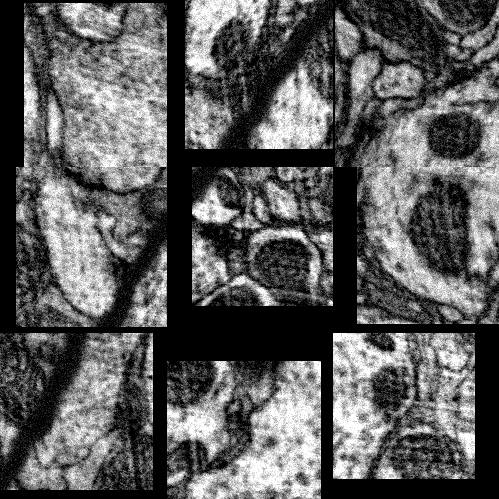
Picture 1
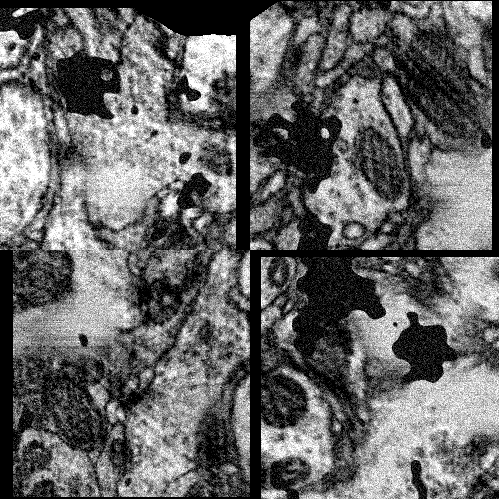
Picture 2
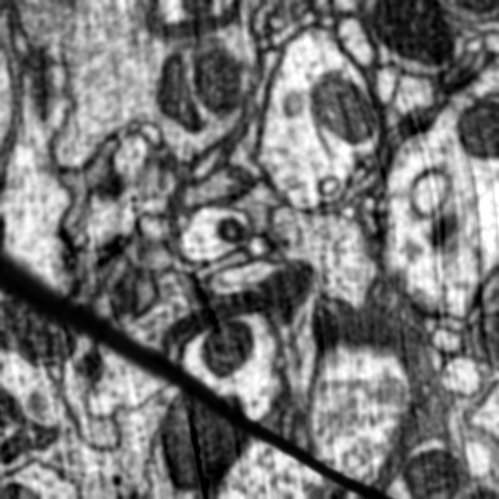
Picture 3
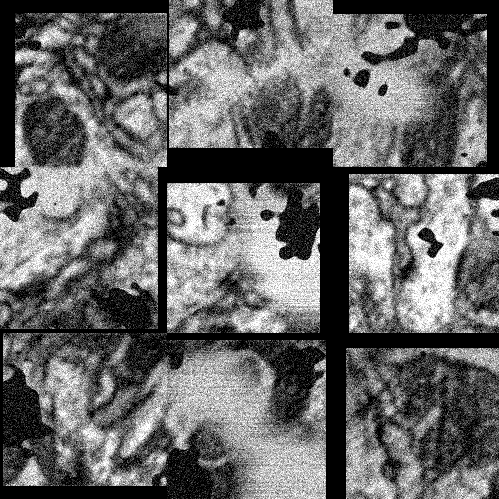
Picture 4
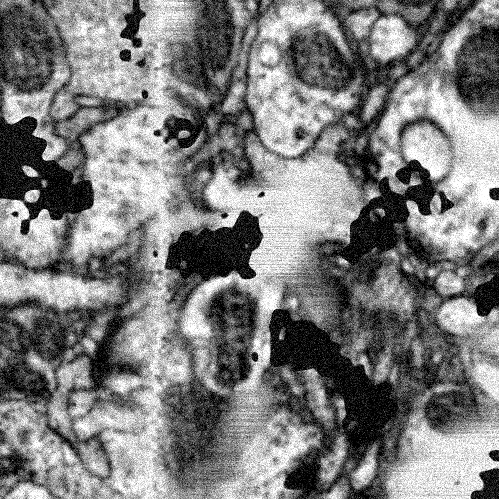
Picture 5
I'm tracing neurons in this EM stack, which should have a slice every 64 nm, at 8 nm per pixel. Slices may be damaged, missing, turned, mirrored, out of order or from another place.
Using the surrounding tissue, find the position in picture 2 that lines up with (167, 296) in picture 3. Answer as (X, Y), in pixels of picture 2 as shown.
(225, 336)

